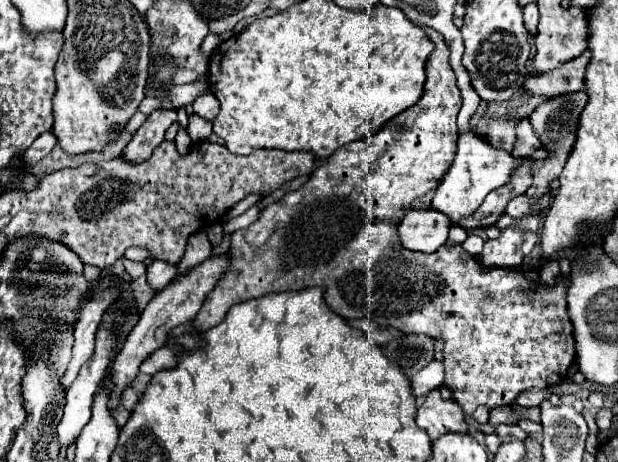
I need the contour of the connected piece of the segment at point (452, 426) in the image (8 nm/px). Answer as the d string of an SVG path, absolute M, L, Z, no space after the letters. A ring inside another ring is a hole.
M431 392L423 406L417 412L417 426L429 432L431 440L441 438L441 434L449 432L465 432L469 434L469 424L463 416L463 410L455 400L443 400L439 392Z

